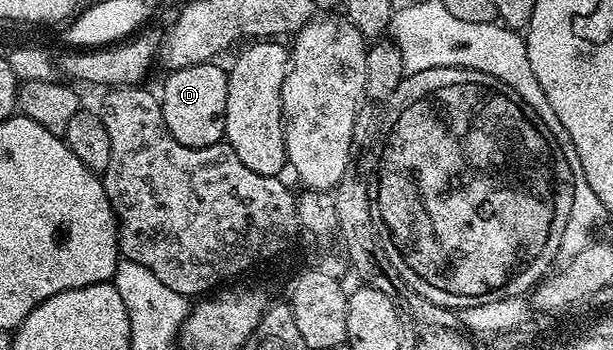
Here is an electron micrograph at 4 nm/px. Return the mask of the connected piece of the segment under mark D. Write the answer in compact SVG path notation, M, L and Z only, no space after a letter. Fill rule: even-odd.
M218 63L189 65L165 74L166 82L160 88L162 114L168 131L188 147L208 147L219 144L226 136L228 111L227 70Z

